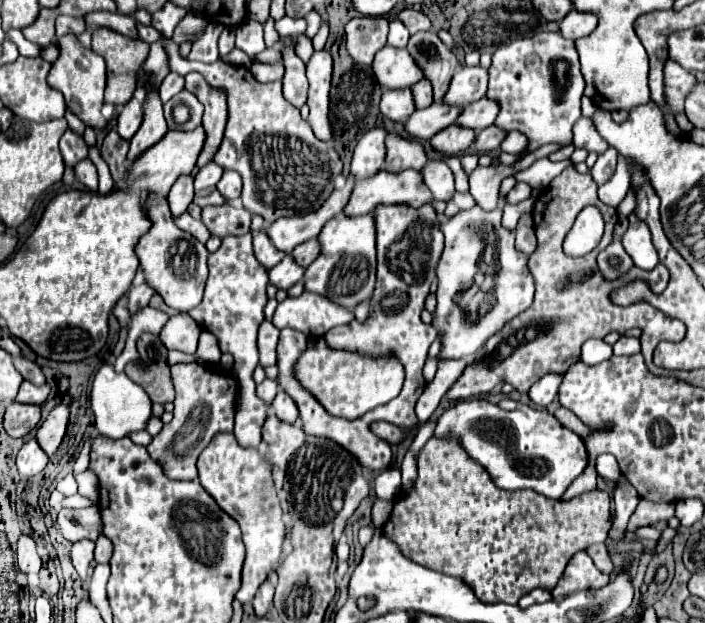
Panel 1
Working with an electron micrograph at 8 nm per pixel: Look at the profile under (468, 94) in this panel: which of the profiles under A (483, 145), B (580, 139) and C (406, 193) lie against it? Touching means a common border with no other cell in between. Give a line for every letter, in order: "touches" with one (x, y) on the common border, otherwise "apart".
A: apart
B: apart
C: apart

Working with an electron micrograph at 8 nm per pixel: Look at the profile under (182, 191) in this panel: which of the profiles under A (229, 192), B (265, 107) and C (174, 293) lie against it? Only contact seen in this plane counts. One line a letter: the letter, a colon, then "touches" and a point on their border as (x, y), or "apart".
A: apart
B: apart
C: touches (169, 208)

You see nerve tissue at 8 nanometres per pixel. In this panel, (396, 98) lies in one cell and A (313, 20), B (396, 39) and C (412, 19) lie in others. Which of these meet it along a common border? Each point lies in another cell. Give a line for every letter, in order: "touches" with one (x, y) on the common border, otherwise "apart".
A: apart
B: apart
C: apart

